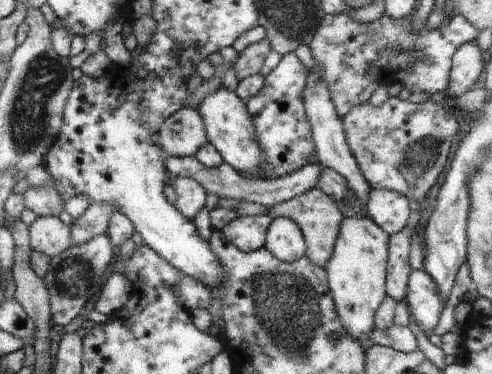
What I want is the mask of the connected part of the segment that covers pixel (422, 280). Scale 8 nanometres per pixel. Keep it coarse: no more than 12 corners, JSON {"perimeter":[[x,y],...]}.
{"perimeter":[[410,271],[403,302],[423,332],[441,314],[437,287]]}

